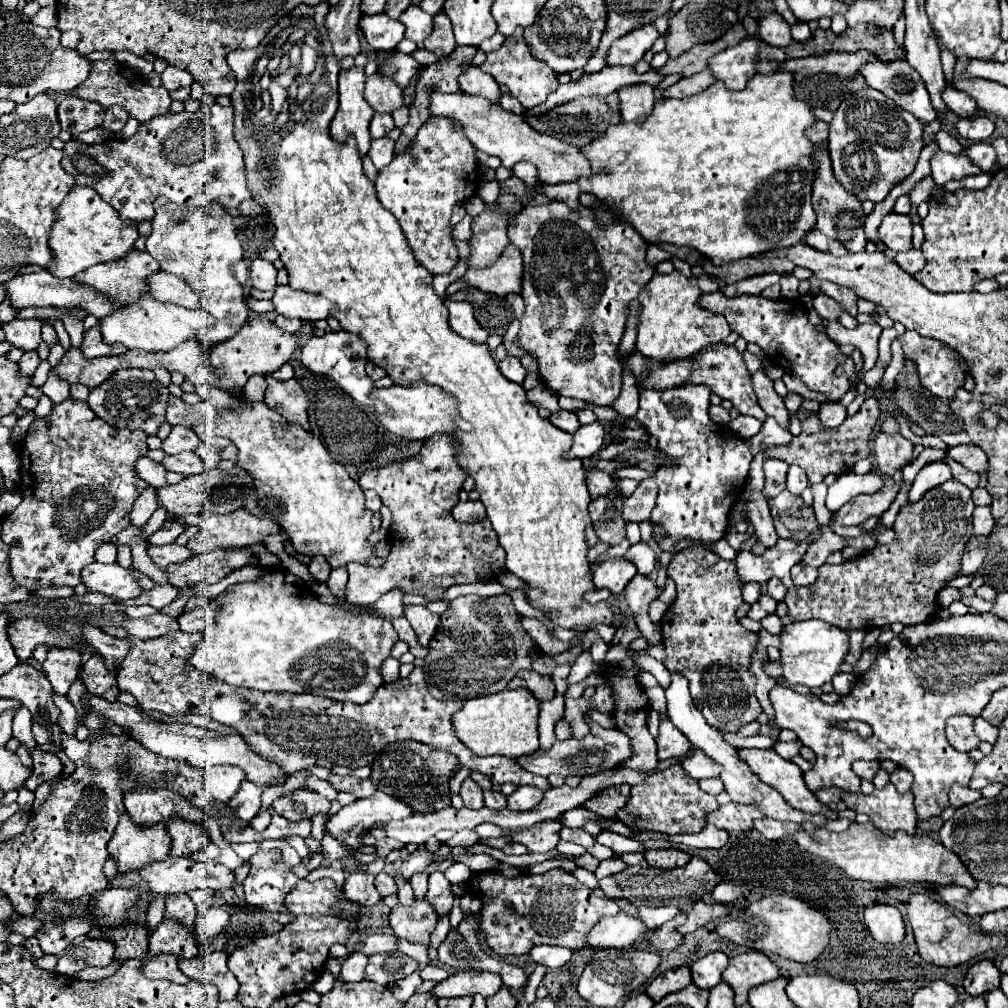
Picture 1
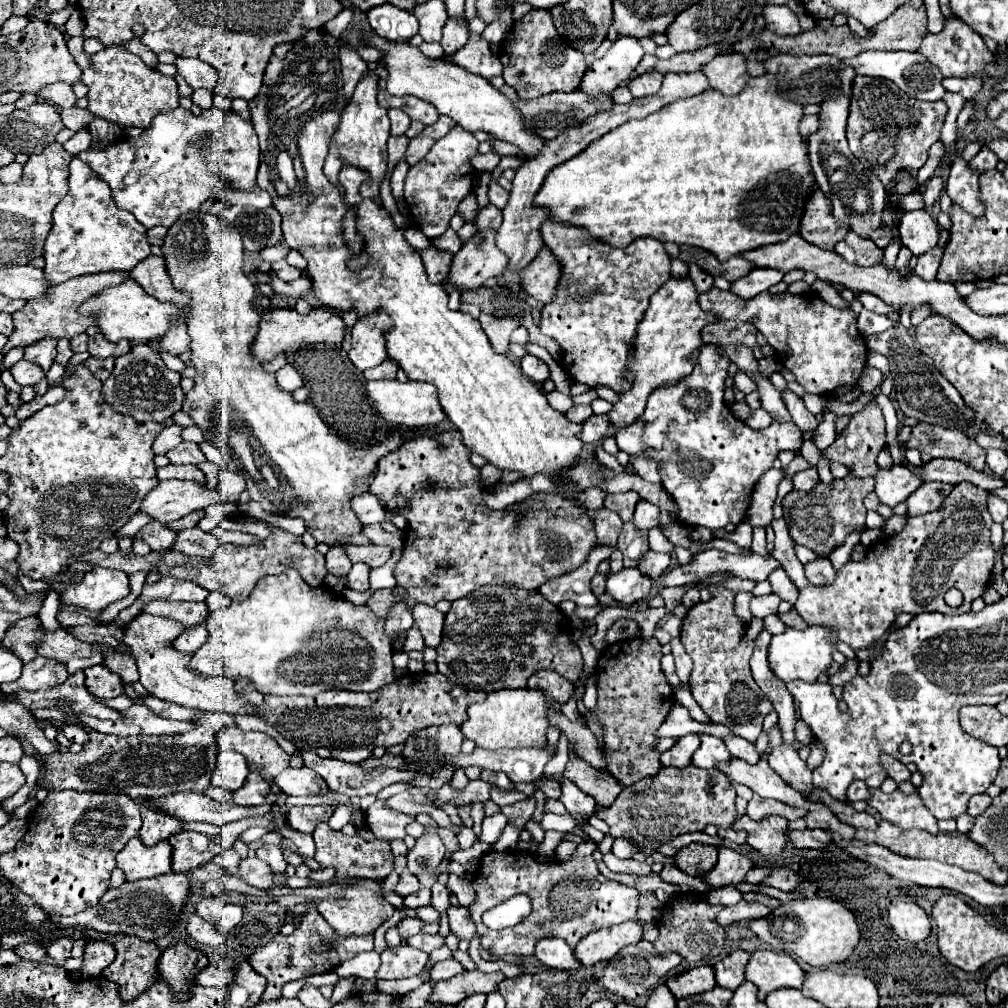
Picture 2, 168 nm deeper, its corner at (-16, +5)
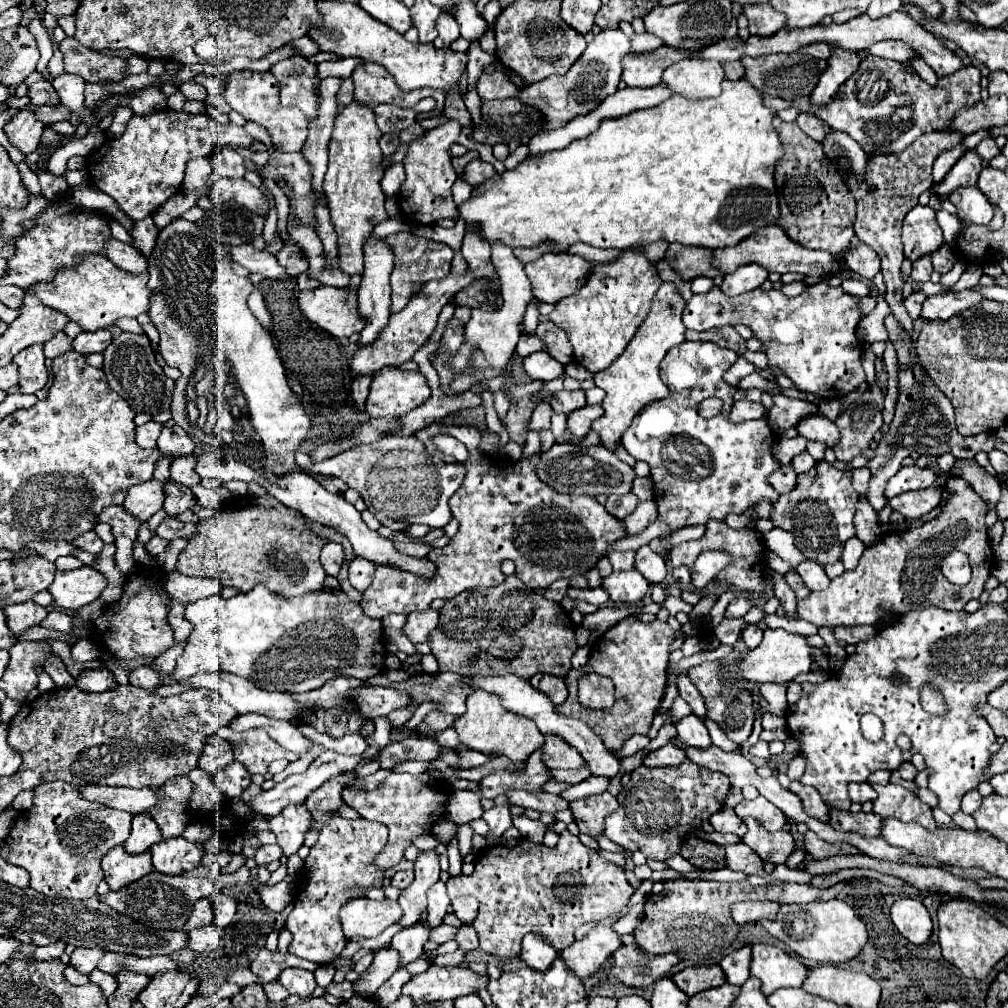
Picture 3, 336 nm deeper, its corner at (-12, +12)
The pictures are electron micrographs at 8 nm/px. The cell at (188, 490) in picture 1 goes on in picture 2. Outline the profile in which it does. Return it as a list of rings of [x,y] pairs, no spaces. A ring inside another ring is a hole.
[[[164,480],[144,496],[140,512],[168,524],[188,512],[208,508],[212,502],[218,502],[216,490],[206,490],[204,486],[188,480]]]

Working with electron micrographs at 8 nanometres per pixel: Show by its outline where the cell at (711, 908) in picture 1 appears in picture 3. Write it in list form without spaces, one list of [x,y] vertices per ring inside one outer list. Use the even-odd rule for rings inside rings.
[[[744,901],[744,903],[734,903],[730,913],[732,919],[742,925],[750,921],[760,921],[760,919],[774,919],[778,913],[780,905],[776,901]]]

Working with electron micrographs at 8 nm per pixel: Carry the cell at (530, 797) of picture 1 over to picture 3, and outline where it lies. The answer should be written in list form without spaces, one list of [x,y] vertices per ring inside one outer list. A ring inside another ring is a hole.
[[[504,803],[504,805],[494,805],[492,809],[484,811],[482,815],[488,825],[490,825],[490,835],[488,835],[488,845],[496,845],[500,843],[498,837],[502,837],[502,833],[506,829],[512,827],[512,813],[510,813],[510,805]]]

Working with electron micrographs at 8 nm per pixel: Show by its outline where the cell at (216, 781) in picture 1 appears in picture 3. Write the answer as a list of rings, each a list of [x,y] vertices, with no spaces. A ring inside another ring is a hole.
[[[212,735],[206,741],[206,747],[202,751],[202,757],[200,757],[198,767],[204,769],[204,771],[208,771],[214,777],[222,769],[226,769],[232,761],[234,761],[232,743],[226,741],[226,739],[220,739],[218,735]]]

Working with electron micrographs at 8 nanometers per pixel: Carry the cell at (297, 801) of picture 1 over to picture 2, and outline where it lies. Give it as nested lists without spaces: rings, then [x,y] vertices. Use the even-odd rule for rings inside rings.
[[[294,806],[286,814],[286,822],[292,830],[312,834],[316,824],[324,820],[324,816],[332,816],[334,808],[330,806]]]

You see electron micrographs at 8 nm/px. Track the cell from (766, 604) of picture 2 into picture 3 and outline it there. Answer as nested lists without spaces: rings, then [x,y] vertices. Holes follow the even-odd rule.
[[[738,597],[734,603],[728,605],[726,617],[744,617],[754,607],[754,601],[748,597]]]

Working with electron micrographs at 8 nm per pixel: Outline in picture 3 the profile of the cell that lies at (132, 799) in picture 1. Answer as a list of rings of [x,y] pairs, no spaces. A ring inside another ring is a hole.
[[[140,813],[140,815],[134,815],[134,821],[132,821],[132,833],[128,837],[128,841],[124,843],[124,847],[128,849],[128,853],[142,853],[142,851],[148,851],[154,843],[162,841],[160,837],[160,829],[158,825],[152,821],[152,817]]]

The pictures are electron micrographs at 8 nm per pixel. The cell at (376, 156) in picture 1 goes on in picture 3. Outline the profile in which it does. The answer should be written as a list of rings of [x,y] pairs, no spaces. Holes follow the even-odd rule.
[[[396,163],[396,165],[390,165],[382,177],[382,189],[384,189],[384,195],[390,197],[390,199],[396,199],[398,197],[398,191],[400,191],[400,185],[404,183],[404,165],[402,163]]]

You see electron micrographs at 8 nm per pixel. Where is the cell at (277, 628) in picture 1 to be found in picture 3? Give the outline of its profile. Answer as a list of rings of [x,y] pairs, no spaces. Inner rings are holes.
[[[258,583],[248,593],[238,593],[232,599],[218,595],[200,599],[186,605],[186,619],[194,625],[184,655],[178,659],[172,679],[184,681],[196,673],[226,671],[246,679],[252,679],[256,687],[266,691],[314,691],[320,689],[328,679],[338,675],[356,677],[366,681],[382,673],[386,659],[386,647],[382,643],[382,623],[362,613],[360,605],[352,601],[342,589],[338,591],[312,591],[298,597],[286,597],[272,593],[264,583]]]

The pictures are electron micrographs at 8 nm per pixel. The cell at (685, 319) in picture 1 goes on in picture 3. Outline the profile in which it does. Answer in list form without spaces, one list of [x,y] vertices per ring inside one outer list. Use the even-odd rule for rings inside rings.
[[[662,283],[660,289],[654,295],[652,307],[640,329],[636,331],[634,339],[628,343],[624,353],[606,369],[600,373],[594,373],[594,383],[606,391],[606,397],[602,401],[604,417],[596,419],[592,423],[592,429],[598,431],[602,445],[606,449],[614,449],[622,437],[622,433],[630,427],[634,415],[644,409],[650,401],[658,401],[668,395],[668,387],[660,379],[660,363],[666,355],[666,351],[674,345],[682,345],[686,341],[684,333],[686,327],[682,323],[682,309],[686,301],[682,299],[680,291],[674,283]]]

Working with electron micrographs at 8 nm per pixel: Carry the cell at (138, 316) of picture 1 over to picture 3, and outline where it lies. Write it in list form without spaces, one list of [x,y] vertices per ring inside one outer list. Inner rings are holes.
[[[96,255],[84,257],[76,269],[62,269],[52,281],[36,283],[32,289],[44,305],[68,315],[84,331],[108,329],[122,317],[138,317],[148,313],[152,297],[152,291],[148,289],[148,273],[130,275],[112,265],[106,257]]]

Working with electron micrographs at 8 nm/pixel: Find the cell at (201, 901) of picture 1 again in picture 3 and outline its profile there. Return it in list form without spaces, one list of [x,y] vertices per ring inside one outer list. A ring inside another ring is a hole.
[[[200,899],[200,901],[196,901],[196,905],[192,909],[192,915],[190,915],[184,931],[190,931],[196,925],[206,925],[206,923],[212,923],[212,921],[214,921],[212,901],[210,899]]]

